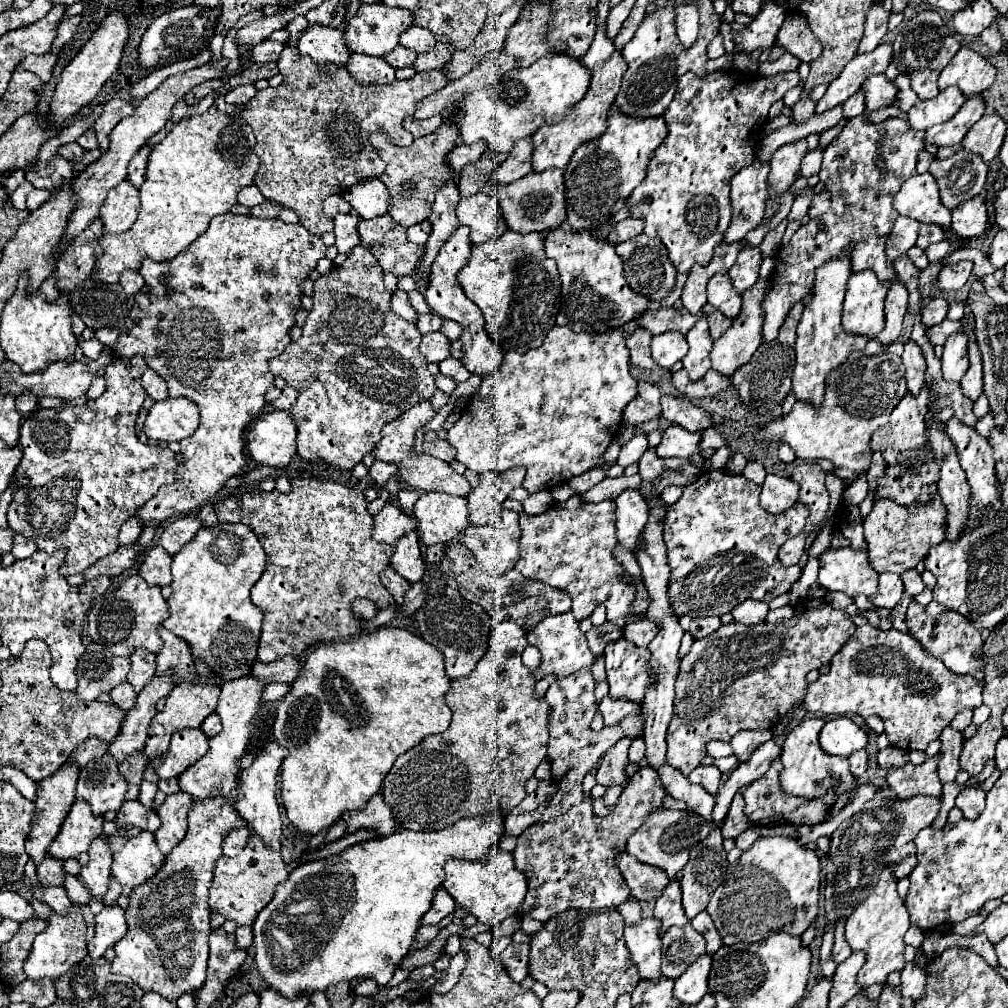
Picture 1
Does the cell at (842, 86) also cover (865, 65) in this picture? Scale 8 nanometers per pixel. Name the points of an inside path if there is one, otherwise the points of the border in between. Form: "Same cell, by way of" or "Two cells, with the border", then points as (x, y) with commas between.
Same cell, by way of (849, 69)

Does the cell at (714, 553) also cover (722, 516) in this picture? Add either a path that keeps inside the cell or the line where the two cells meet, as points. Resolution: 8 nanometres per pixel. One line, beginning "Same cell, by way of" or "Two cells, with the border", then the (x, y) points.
Same cell, by way of (703, 530)

